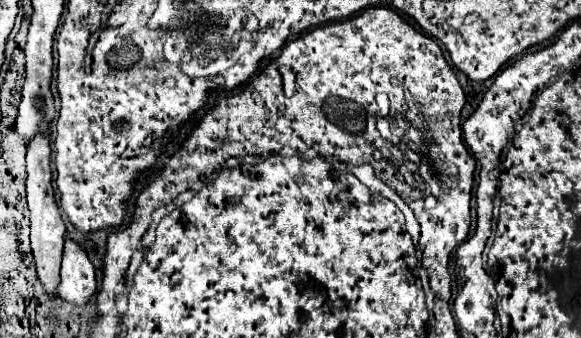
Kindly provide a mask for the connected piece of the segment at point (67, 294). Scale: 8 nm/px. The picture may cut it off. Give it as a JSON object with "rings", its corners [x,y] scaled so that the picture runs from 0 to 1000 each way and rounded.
{"rings":[[[115,704],[105,775],[105,834],[98,846],[98,870],[126,899],[150,899],[153,882],[167,858],[164,793],[150,763],[146,734]]]}

